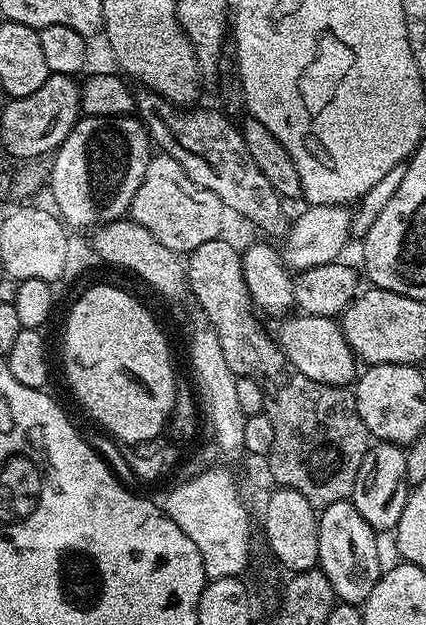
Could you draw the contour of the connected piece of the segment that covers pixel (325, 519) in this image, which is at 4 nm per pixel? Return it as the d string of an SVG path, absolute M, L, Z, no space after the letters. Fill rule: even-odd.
M352 500L331 503L327 508L320 510L317 526L319 527L317 564L323 575L327 575L327 583L331 583L334 598L346 605L364 606L383 572L381 549L377 546L378 530L371 528L367 519L363 519L363 515L355 511Z

